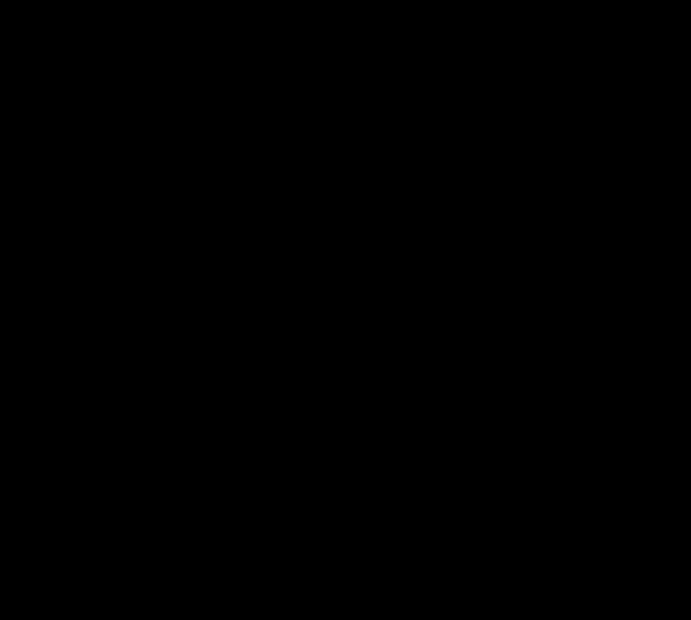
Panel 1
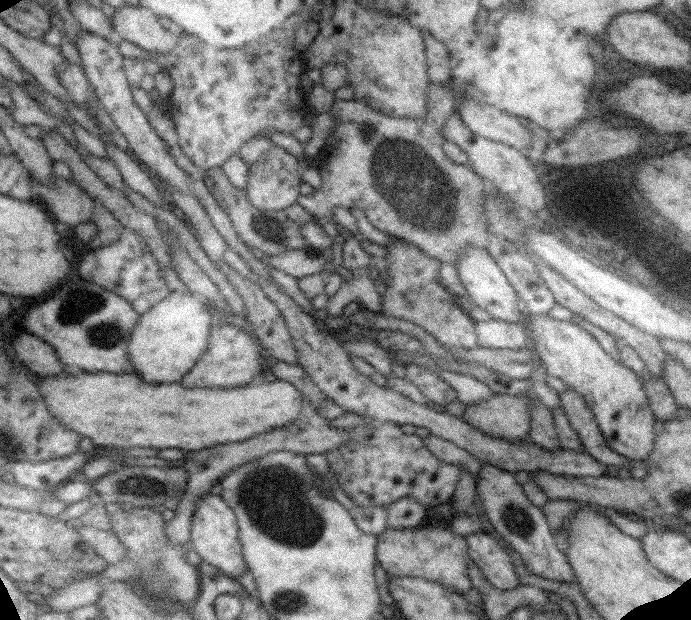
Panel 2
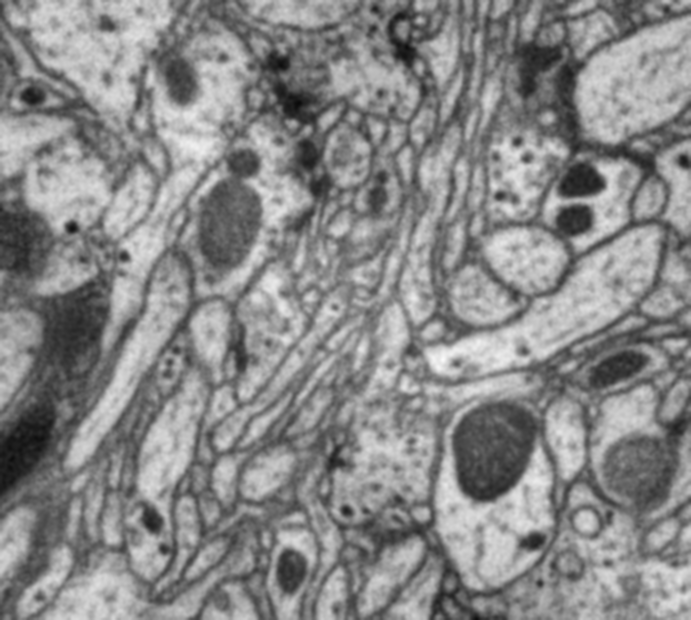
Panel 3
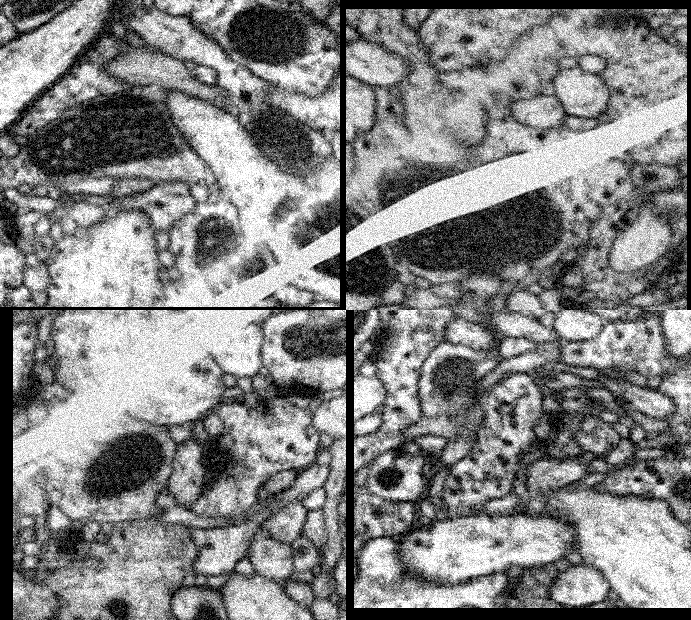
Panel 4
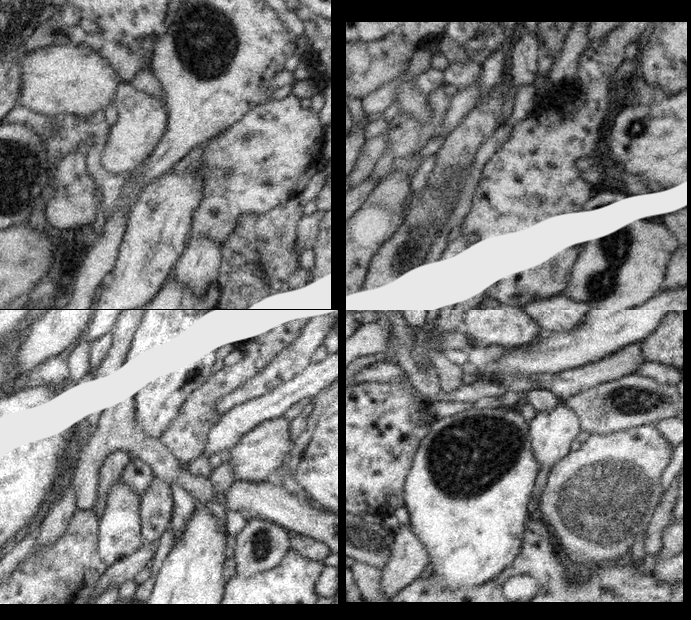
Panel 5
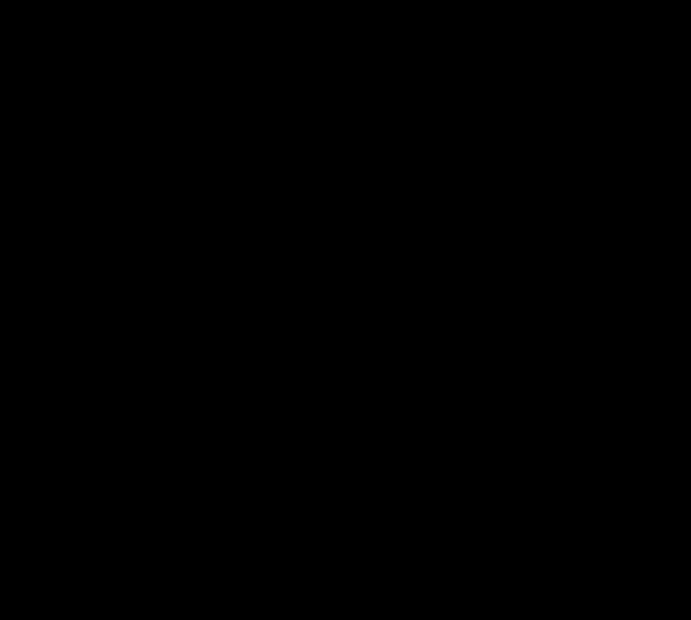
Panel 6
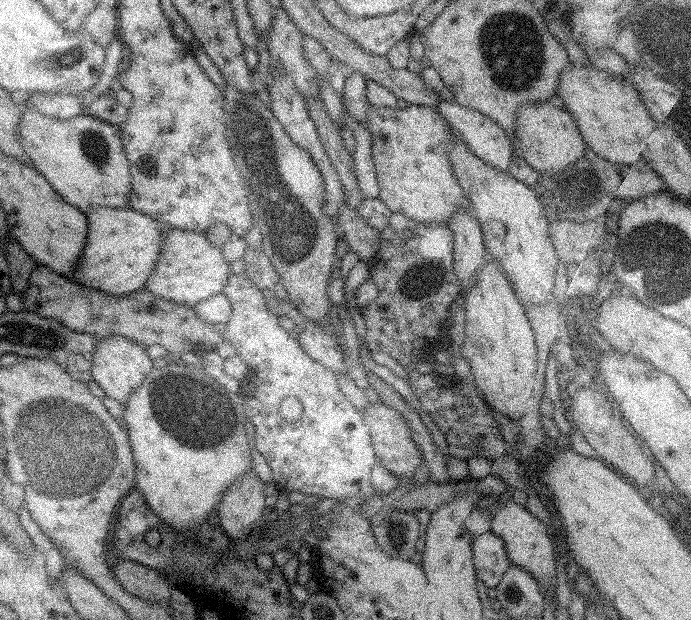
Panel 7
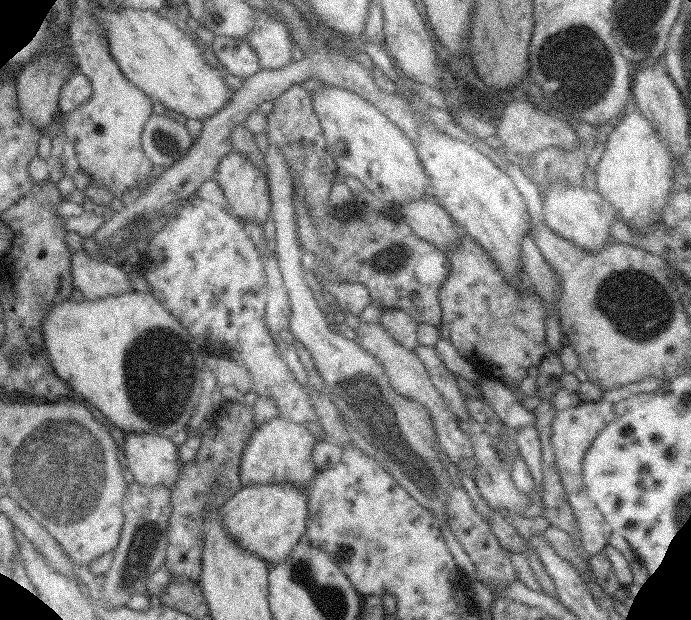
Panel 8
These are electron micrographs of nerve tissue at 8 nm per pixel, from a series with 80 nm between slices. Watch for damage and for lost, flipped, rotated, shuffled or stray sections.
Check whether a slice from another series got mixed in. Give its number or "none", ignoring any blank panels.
4

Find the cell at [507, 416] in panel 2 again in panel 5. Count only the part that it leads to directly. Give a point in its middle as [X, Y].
[263, 451]

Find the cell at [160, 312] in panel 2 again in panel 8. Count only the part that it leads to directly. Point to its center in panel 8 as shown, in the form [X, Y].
[267, 520]

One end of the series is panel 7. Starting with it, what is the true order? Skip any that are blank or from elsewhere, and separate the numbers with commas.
7, 8, 5, 3, 2

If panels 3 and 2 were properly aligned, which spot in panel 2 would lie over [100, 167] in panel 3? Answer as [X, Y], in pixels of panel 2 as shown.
[497, 70]

